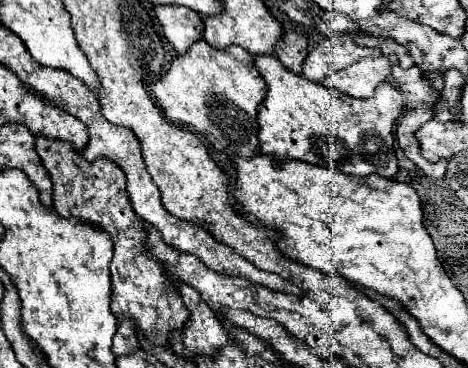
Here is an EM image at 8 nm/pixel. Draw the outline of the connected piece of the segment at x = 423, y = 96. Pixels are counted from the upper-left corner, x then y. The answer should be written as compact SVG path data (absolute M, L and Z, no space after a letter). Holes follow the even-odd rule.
M393 66L393 78L395 78L395 84L397 88L403 92L405 96L405 116L399 118L397 122L397 140L399 140L399 146L403 148L405 156L423 170L425 176L429 178L443 178L445 176L445 170L447 170L447 160L437 160L437 162L429 162L427 158L423 158L421 154L421 148L419 148L419 142L415 138L415 132L421 124L425 124L427 120L433 118L433 110L435 110L435 104L441 100L441 94L439 92L433 92L433 88L429 86L429 80L423 78L423 74L417 70L417 68L399 68L399 66ZM421 80L421 84L419 84Z

